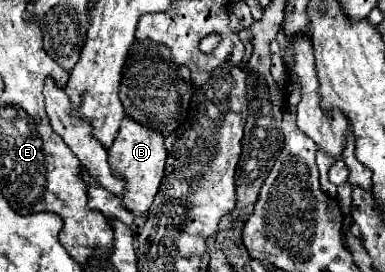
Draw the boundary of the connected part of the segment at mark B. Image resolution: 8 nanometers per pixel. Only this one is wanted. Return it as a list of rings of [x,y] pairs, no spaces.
[[[126,118],[122,122],[122,128],[114,140],[114,144],[108,150],[108,160],[116,172],[124,174],[128,180],[128,210],[136,216],[144,216],[160,188],[160,180],[164,176],[164,164],[166,164],[166,148],[164,148],[164,136],[144,124],[138,124],[132,118]]]

